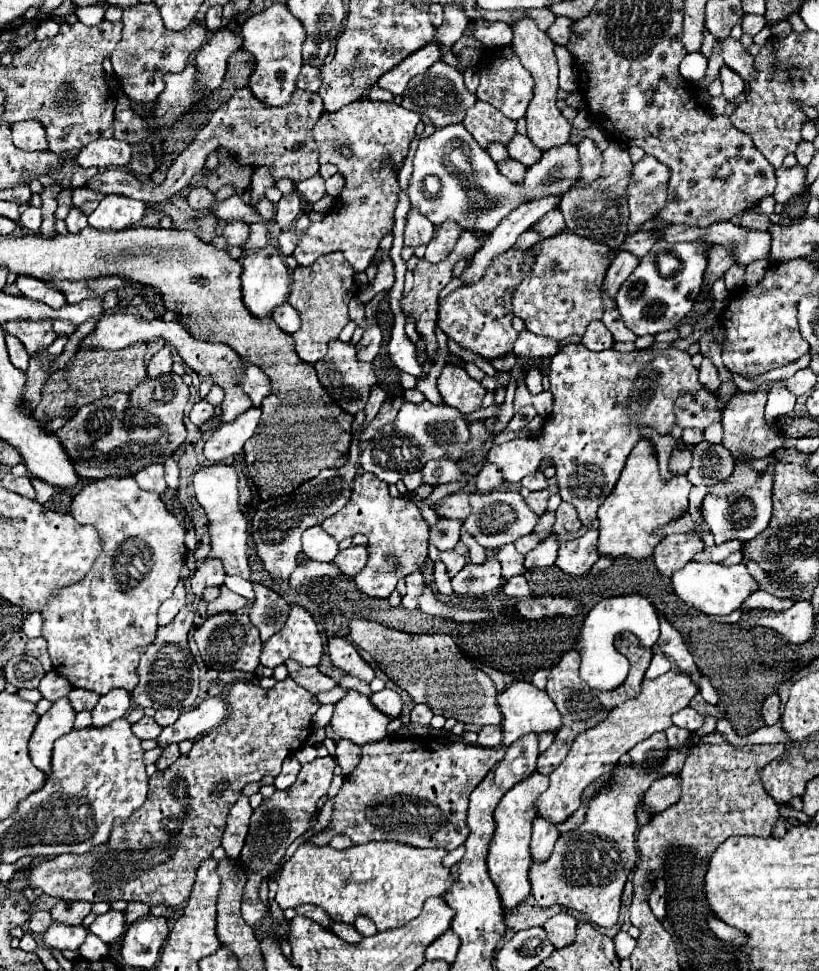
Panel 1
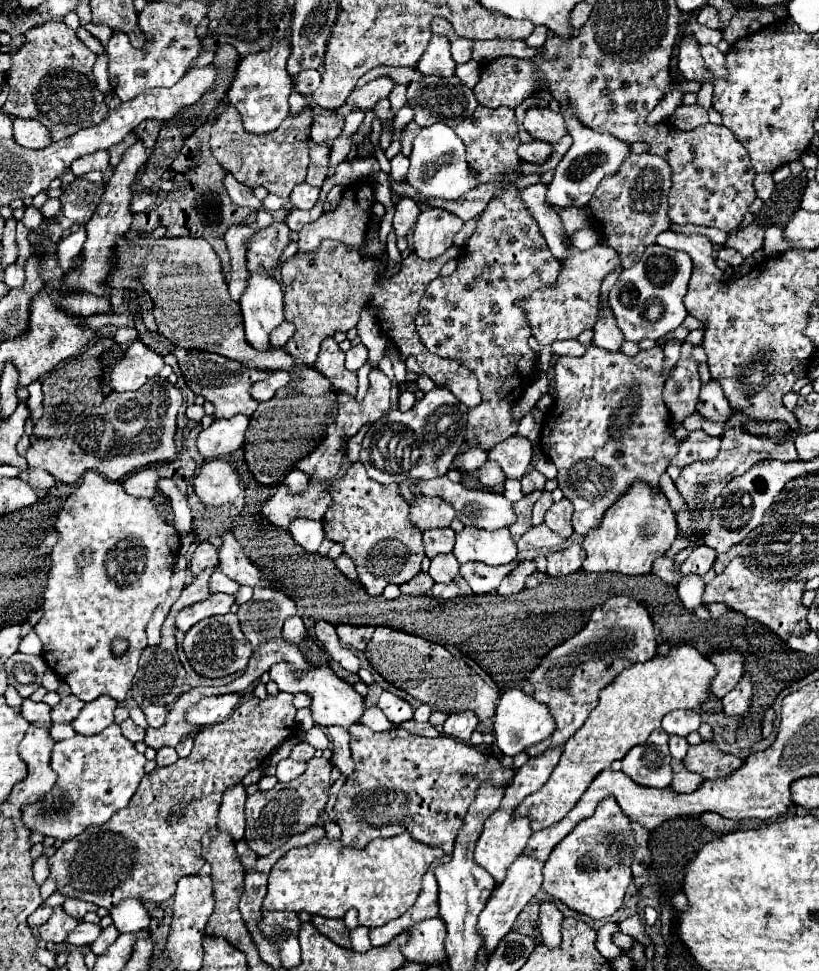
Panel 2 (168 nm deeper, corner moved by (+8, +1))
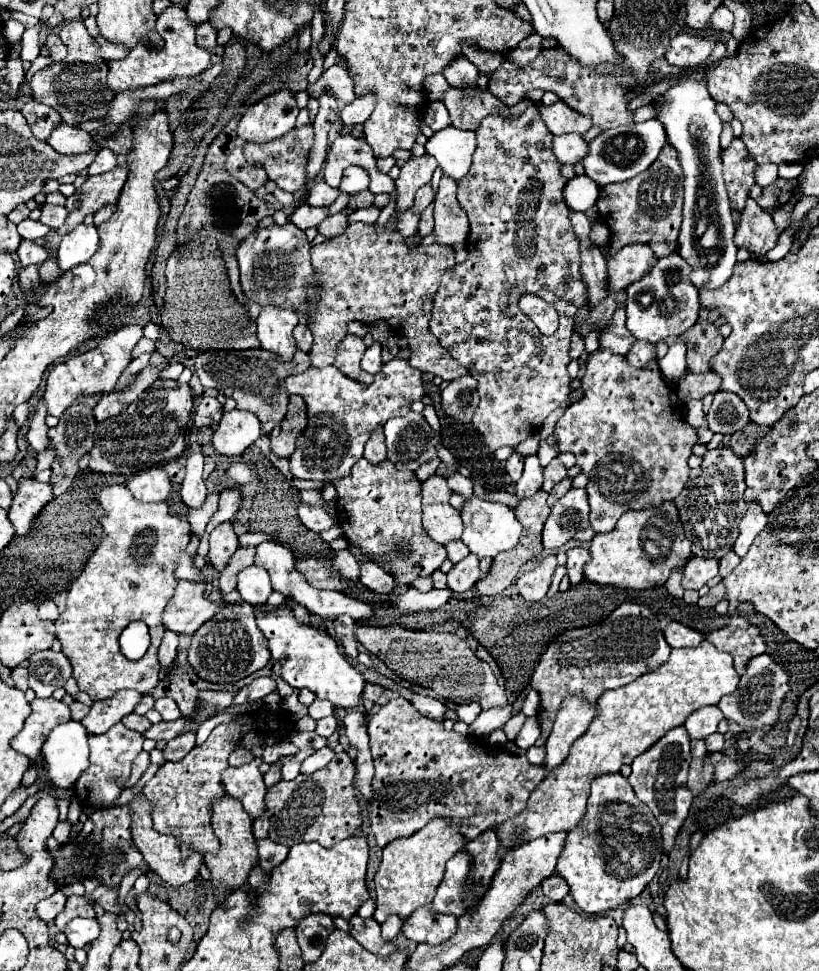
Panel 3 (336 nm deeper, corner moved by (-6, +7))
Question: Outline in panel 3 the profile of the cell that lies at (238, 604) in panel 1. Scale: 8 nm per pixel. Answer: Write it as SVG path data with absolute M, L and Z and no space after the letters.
M179 580L167 610L163 612L163 626L177 634L195 634L201 624L223 608L225 604L215 604L203 596L203 584Z

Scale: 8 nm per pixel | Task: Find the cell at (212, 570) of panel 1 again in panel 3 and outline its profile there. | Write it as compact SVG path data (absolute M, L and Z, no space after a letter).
M231 522L219 524L209 534L209 560L217 572L225 570L227 562L231 560L237 548L239 548L239 542L237 542L237 534L233 532Z

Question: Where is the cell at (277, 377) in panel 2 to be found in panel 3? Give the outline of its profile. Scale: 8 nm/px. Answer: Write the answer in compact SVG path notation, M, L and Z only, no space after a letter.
M395 358L375 374L373 384L359 384L339 374L335 366L305 370L303 374L285 380L289 394L299 394L307 404L307 426L297 438L297 448L289 458L291 474L301 480L333 482L351 474L353 464L363 456L365 442L375 428L393 416L405 416L415 400L425 396L421 372L409 366L407 360Z

